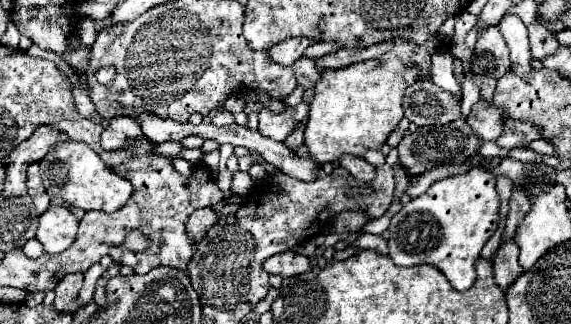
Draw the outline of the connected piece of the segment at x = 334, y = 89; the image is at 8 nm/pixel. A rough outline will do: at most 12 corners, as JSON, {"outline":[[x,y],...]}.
{"outline":[[435,35],[315,85],[305,147],[317,163],[381,149],[405,89],[447,47]]}

